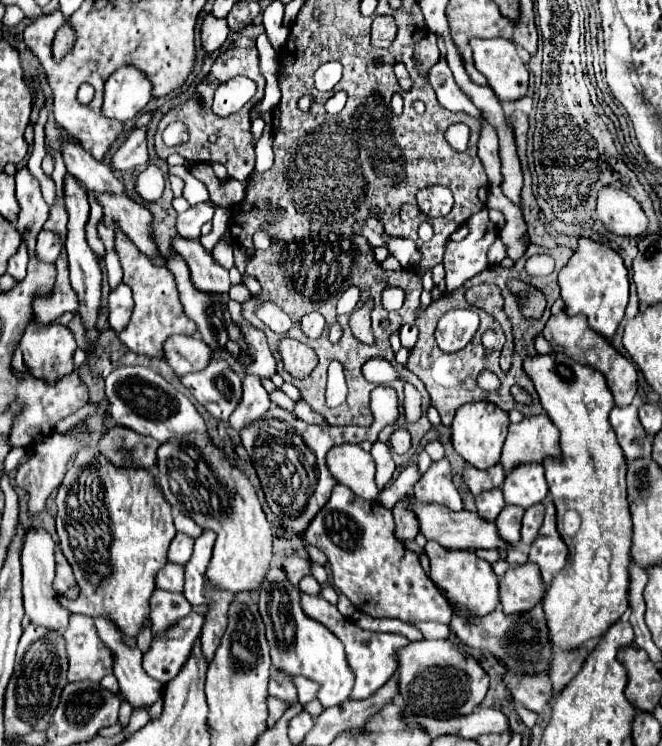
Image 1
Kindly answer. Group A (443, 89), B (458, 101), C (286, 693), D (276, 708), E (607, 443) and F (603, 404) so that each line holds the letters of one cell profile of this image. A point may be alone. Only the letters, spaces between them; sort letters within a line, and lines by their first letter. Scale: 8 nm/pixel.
A B
C
D
E F

